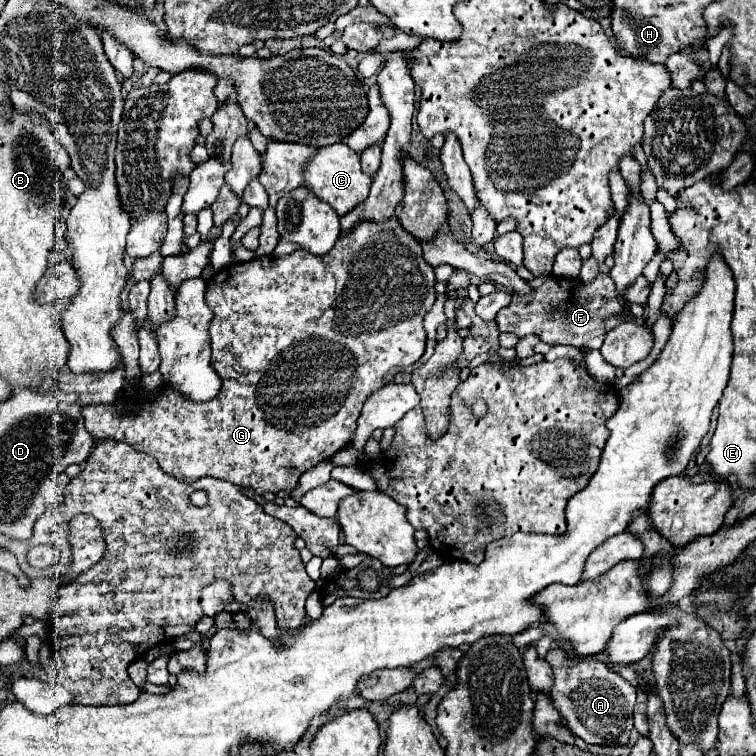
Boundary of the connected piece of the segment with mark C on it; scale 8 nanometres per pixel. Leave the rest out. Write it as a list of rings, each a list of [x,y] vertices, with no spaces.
[[[334,143],[328,147],[318,147],[314,157],[306,161],[304,165],[304,185],[322,201],[326,201],[340,217],[352,211],[356,205],[360,205],[368,193],[372,177],[362,173],[360,169],[360,157],[346,145],[346,143]]]

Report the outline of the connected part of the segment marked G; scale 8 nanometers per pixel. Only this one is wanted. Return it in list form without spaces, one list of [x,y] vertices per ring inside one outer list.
[[[396,219],[358,221],[348,231],[348,235],[342,235],[336,241],[336,245],[332,247],[332,251],[326,255],[312,255],[304,249],[298,249],[298,251],[284,255],[284,257],[264,255],[264,257],[256,257],[256,259],[246,261],[246,263],[228,265],[208,281],[208,289],[206,289],[208,307],[214,313],[214,319],[212,319],[210,329],[208,329],[210,339],[212,339],[212,367],[222,379],[222,389],[220,389],[218,397],[208,401],[208,403],[194,403],[192,405],[192,401],[186,401],[174,389],[170,389],[168,385],[162,385],[156,401],[146,401],[140,395],[138,387],[124,387],[120,397],[124,397],[126,401],[132,401],[132,403],[136,399],[136,411],[132,415],[120,415],[120,413],[116,413],[116,405],[84,407],[82,415],[86,421],[86,429],[94,439],[108,439],[110,437],[116,441],[124,441],[124,443],[132,445],[136,451],[142,451],[142,453],[156,457],[160,467],[166,473],[170,473],[182,481],[196,481],[196,479],[208,475],[214,479],[230,481],[234,485],[252,487],[256,491],[256,495],[262,495],[266,491],[272,491],[272,493],[290,491],[298,483],[298,473],[314,467],[320,461],[330,459],[340,449],[344,449],[352,443],[356,423],[358,423],[358,417],[362,413],[362,405],[366,403],[366,399],[374,391],[384,387],[386,373],[394,367],[412,367],[422,357],[424,347],[426,347],[426,333],[422,327],[422,319],[432,309],[432,305],[436,301],[434,285],[436,285],[434,267],[424,261],[418,239],[412,237]]]

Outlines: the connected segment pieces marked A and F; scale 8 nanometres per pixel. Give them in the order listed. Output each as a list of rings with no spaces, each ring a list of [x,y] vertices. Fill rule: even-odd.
[[[550,649],[546,661],[554,669],[554,705],[570,731],[582,737],[586,743],[626,745],[634,729],[632,713],[636,703],[636,689],[608,665],[596,659],[580,659],[580,663],[572,663],[562,649]]]
[[[598,273],[598,277],[584,285],[578,279],[548,279],[542,287],[536,289],[534,297],[522,297],[518,293],[512,295],[512,303],[508,309],[502,309],[496,317],[500,331],[516,333],[518,337],[536,333],[544,343],[554,345],[572,345],[572,347],[588,347],[600,349],[606,329],[604,319],[608,315],[620,313],[624,305],[618,301],[618,293],[614,281],[608,273]]]

